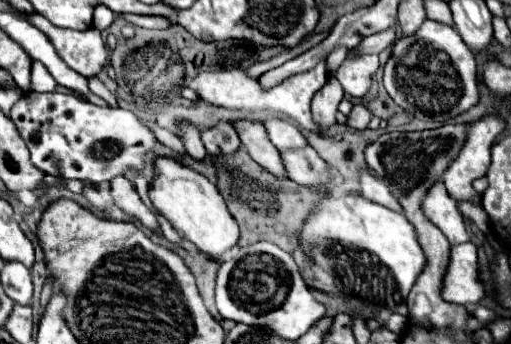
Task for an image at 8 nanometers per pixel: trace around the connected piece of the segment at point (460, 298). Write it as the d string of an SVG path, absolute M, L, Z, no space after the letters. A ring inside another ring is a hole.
M475 243L451 247L451 263L447 267L443 299L457 305L477 305L487 297L485 285L479 279L479 257Z

